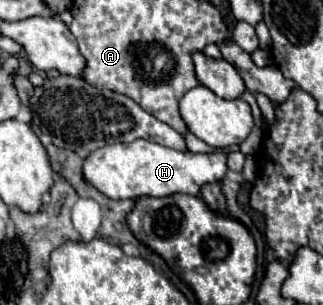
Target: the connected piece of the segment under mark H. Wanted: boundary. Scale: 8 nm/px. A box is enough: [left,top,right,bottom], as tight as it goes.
[82,140,236,200]

